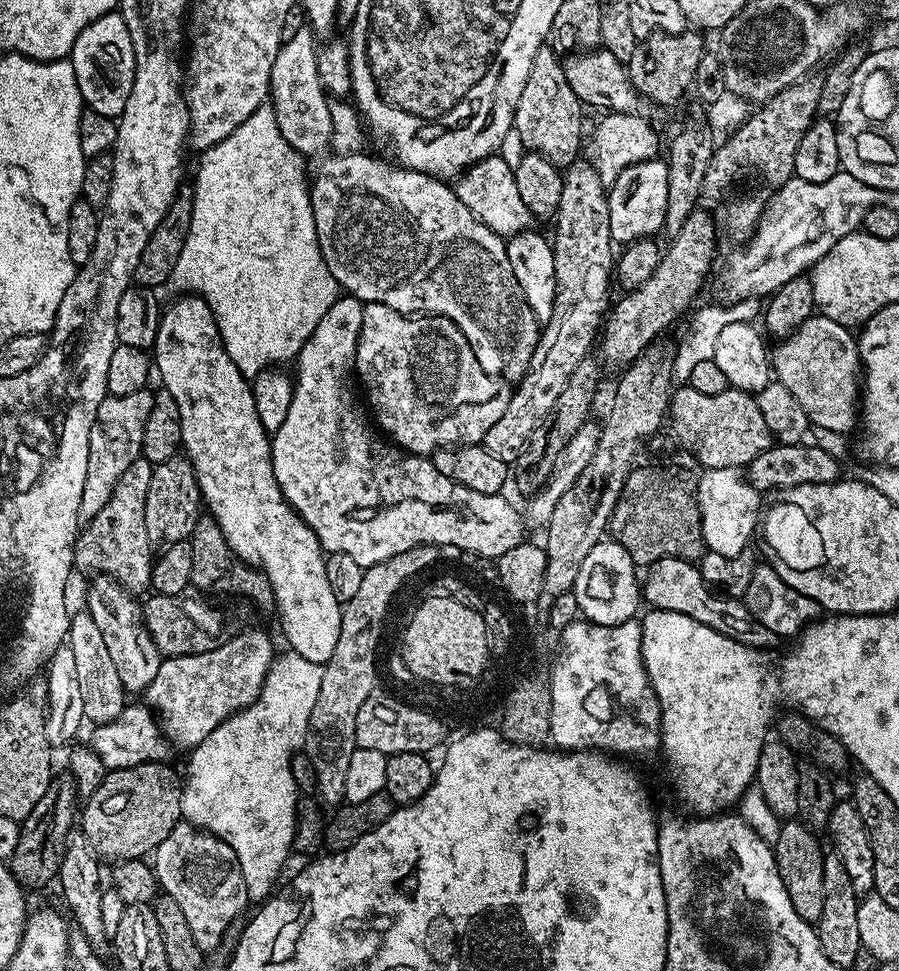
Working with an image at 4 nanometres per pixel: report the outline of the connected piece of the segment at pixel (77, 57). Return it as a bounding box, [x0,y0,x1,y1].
[70,11,136,118]

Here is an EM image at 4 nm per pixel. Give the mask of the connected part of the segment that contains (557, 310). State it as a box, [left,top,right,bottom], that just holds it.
[482,162,614,462]

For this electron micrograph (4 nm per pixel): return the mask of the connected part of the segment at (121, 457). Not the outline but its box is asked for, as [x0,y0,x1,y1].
[78,388,153,522]

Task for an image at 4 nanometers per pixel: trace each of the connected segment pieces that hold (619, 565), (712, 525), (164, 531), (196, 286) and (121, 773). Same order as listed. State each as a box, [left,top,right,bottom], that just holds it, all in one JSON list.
[[572,541,642,625],[696,468,762,559],[146,454,202,546],[170,102,338,378],[82,762,182,862]]

